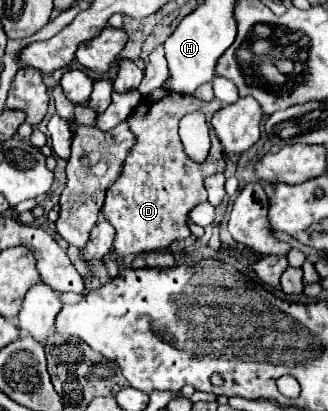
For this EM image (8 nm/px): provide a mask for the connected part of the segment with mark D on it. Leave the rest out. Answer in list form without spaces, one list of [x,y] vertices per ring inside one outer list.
[[[163,88],[147,94],[141,104],[127,118],[129,128],[137,136],[135,152],[127,160],[127,172],[120,176],[108,189],[101,211],[113,224],[119,238],[115,238],[115,254],[131,256],[145,250],[169,248],[175,240],[185,240],[191,236],[189,214],[191,210],[207,200],[207,190],[203,188],[203,178],[225,170],[223,148],[215,134],[211,134],[211,150],[205,162],[193,162],[179,138],[179,120],[195,110],[203,110],[207,120],[223,108],[221,100],[201,102],[195,96],[183,96],[177,92],[167,92]]]

